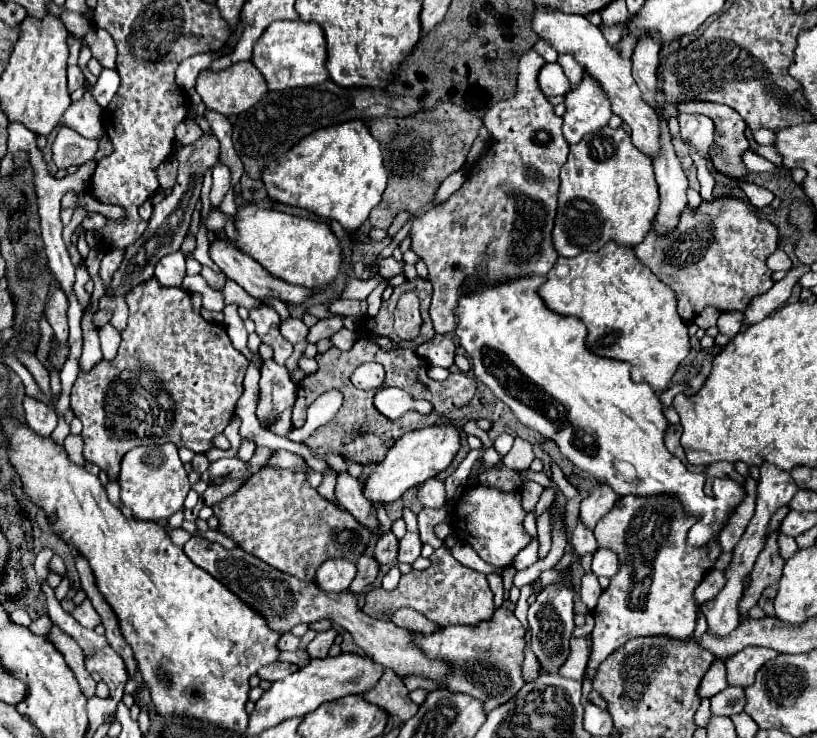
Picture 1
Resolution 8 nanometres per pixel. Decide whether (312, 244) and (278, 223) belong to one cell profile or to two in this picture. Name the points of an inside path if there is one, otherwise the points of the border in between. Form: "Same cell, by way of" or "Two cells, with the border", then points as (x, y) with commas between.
Same cell, by way of (287, 231)

